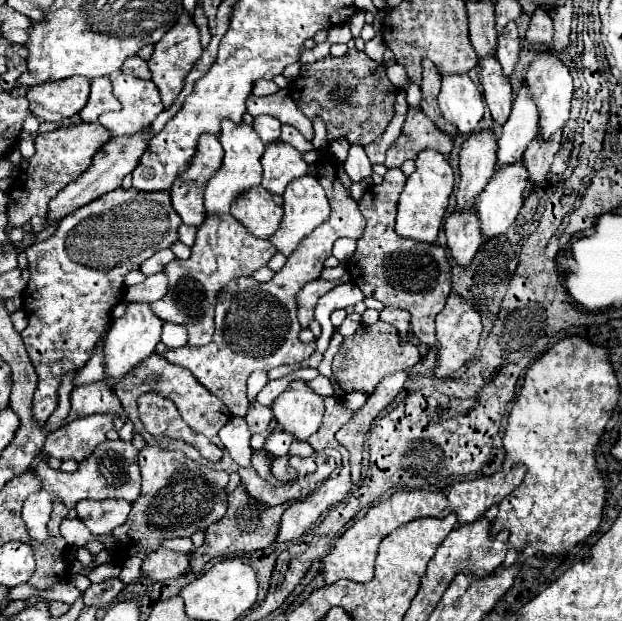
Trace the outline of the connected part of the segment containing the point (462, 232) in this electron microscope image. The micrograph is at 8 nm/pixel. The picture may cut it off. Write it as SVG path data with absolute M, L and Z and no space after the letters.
M476 207L454 209L454 213L450 213L444 223L444 231L452 259L464 267L470 265L472 257L476 255L482 243L480 219L476 219Z

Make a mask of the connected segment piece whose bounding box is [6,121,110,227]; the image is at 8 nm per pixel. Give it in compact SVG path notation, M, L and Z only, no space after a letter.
M96 121L96 123L78 123L68 127L58 127L52 133L40 133L36 137L36 153L30 157L28 169L22 169L8 191L10 203L8 203L8 227L24 225L34 215L44 217L48 211L48 201L58 195L72 179L82 175L92 165L92 155L110 141L108 131Z

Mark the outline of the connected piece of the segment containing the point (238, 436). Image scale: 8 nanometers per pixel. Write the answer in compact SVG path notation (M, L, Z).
M232 417L222 429L220 429L220 441L222 445L230 451L232 459L242 467L242 465L250 465L250 457L252 457L252 449L250 449L250 431L248 425L244 423L244 419Z

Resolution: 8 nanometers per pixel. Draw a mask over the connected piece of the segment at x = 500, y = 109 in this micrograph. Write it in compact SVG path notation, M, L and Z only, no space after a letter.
M488 55L488 59L478 59L478 81L482 85L492 119L498 125L504 125L512 111L514 93L508 77L502 73L502 67L494 55Z

